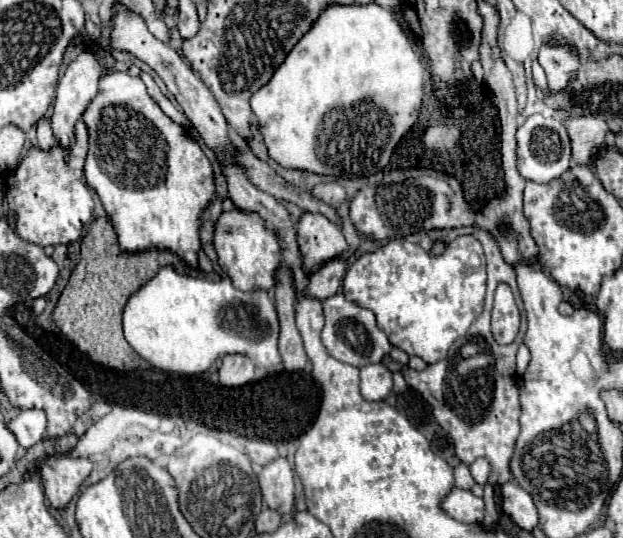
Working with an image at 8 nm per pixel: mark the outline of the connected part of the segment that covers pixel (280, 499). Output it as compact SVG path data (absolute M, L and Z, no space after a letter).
M278 458L258 474L262 498L270 510L282 516L294 514L294 476L286 458Z

